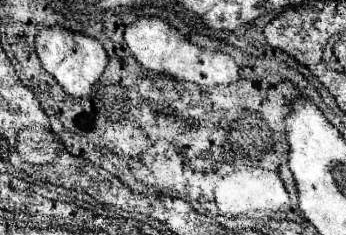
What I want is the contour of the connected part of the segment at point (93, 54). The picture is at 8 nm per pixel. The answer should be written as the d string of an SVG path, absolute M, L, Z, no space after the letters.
M64 26L42 28L40 34L36 36L36 52L38 52L38 58L44 66L44 70L50 72L58 80L58 84L64 88L64 92L68 92L76 98L84 98L90 94L92 86L98 82L98 78L102 76L102 72L108 64L108 54L96 38L72 32Z

